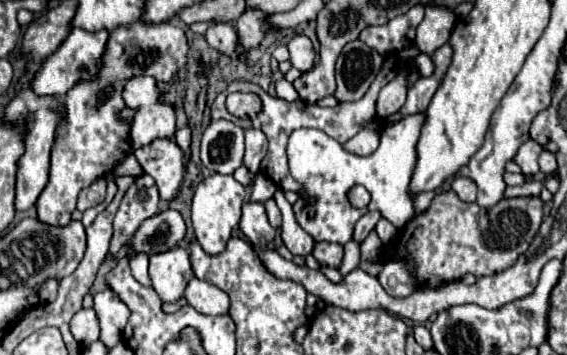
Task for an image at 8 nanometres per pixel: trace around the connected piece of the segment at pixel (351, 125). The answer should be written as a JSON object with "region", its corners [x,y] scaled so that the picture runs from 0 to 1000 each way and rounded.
{"region":[[[721,130],[721,135],[707,141],[697,163],[679,169],[672,203],[665,208],[661,231],[654,237],[654,248],[647,254],[647,265],[644,265],[637,282],[630,282],[630,287],[601,287],[601,293],[594,293],[591,304],[566,304],[566,299],[559,299],[559,293],[541,293],[541,287],[534,287],[534,282],[506,287],[506,282],[496,282],[496,276],[485,276],[485,270],[471,265],[457,237],[432,231],[432,225],[418,225],[418,231],[407,231],[407,237],[400,242],[400,254],[393,254],[393,259],[379,276],[379,287],[376,287],[376,299],[372,299],[372,338],[390,338],[390,332],[411,338],[411,327],[407,327],[407,321],[400,315],[400,304],[397,304],[397,276],[400,276],[400,265],[407,265],[407,259],[450,259],[450,265],[457,265],[460,282],[464,282],[464,310],[457,315],[457,327],[444,338],[444,355],[464,366],[464,377],[467,377],[471,394],[474,394],[474,428],[471,428],[467,451],[460,456],[460,485],[464,485],[471,501],[478,501],[496,535],[524,541],[541,575],[556,575],[556,558],[545,552],[545,546],[538,541],[538,530],[510,490],[510,473],[506,473],[506,434],[503,434],[510,377],[513,377],[517,366],[531,361],[531,355],[545,355],[545,361],[563,361],[563,366],[570,366],[573,377],[584,377],[584,389],[591,389],[594,400],[612,400],[612,394],[623,389],[651,338],[661,332],[661,282],[665,282],[665,265],[668,265],[668,254],[690,225],[690,214],[693,214],[697,197],[704,192],[700,180],[711,180],[711,175],[721,169],[721,163],[725,163],[725,180],[732,180],[732,163],[735,163],[739,152],[743,152],[743,146],[739,146],[735,130]]]}

